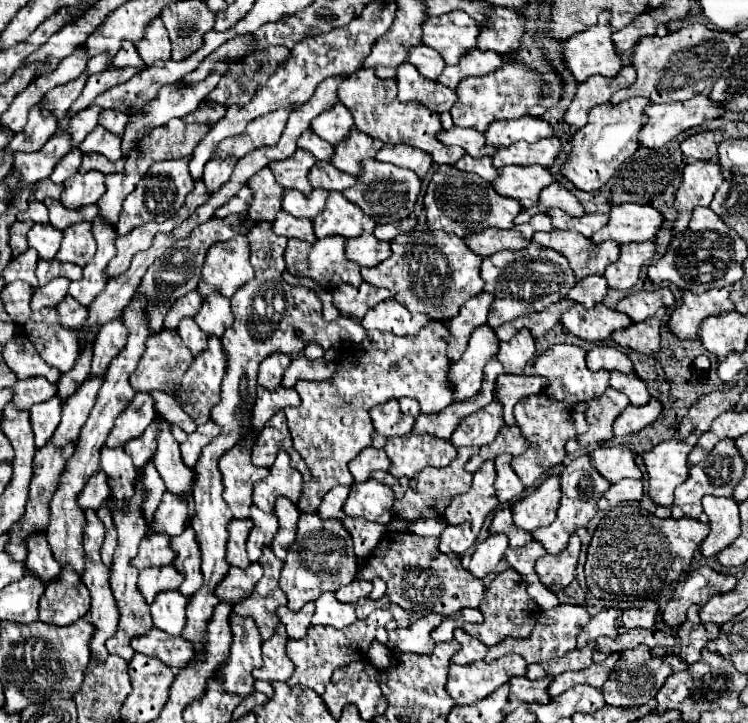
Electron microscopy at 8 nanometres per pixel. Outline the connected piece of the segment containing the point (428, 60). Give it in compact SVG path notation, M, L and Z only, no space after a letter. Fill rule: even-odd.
M417 45L417 47L411 47L409 51L409 57L407 57L407 63L411 63L413 67L417 67L417 71L427 77L427 79L437 79L437 75L443 71L445 63L443 59L439 57L437 51L433 51L431 47L423 47L423 45Z

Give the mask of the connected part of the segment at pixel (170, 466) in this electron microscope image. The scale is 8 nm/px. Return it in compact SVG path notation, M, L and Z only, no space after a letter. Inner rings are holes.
M159 413L155 415L155 421L159 423L159 439L157 439L157 453L155 453L155 467L167 487L169 493L175 497L187 501L187 513L191 521L191 515L195 515L195 507L191 507L191 485L195 479L195 471L189 469L179 459L179 443L171 435L171 423L167 423Z

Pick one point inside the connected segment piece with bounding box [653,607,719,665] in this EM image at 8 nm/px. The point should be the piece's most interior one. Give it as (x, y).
(693, 635)

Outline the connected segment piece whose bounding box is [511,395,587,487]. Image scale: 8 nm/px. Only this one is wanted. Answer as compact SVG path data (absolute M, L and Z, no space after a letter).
M531 395L529 399L523 399L515 407L517 425L521 429L521 435L529 441L529 449L523 455L513 457L511 467L519 475L525 487L531 487L547 469L551 469L553 465L559 465L565 459L565 443L587 431L583 407L585 407L583 403L577 403L573 411L567 411L567 409L561 409L557 401L551 401L543 395Z

